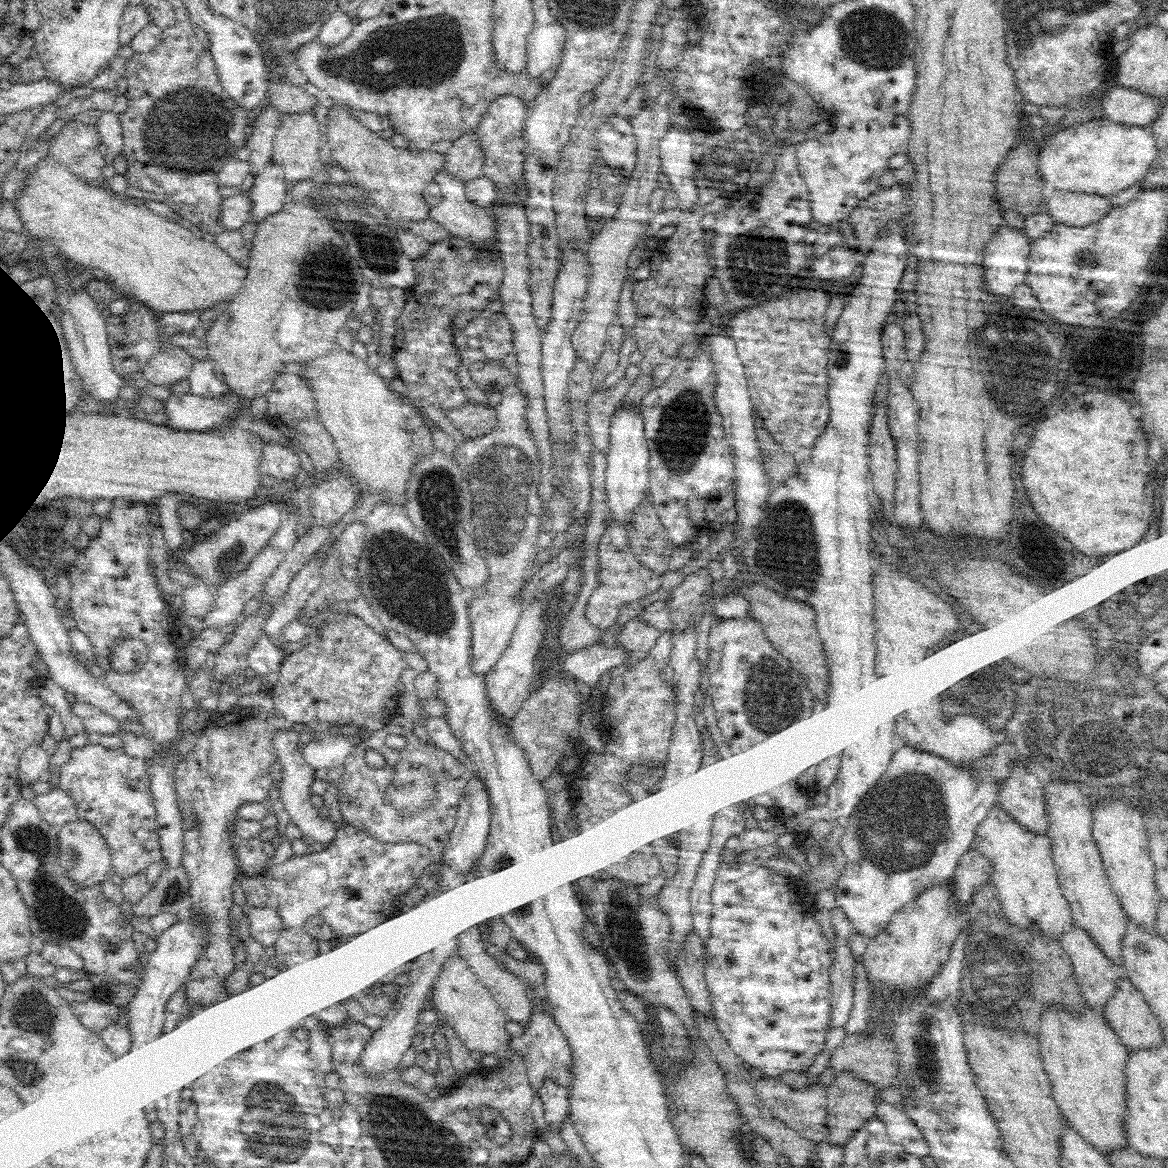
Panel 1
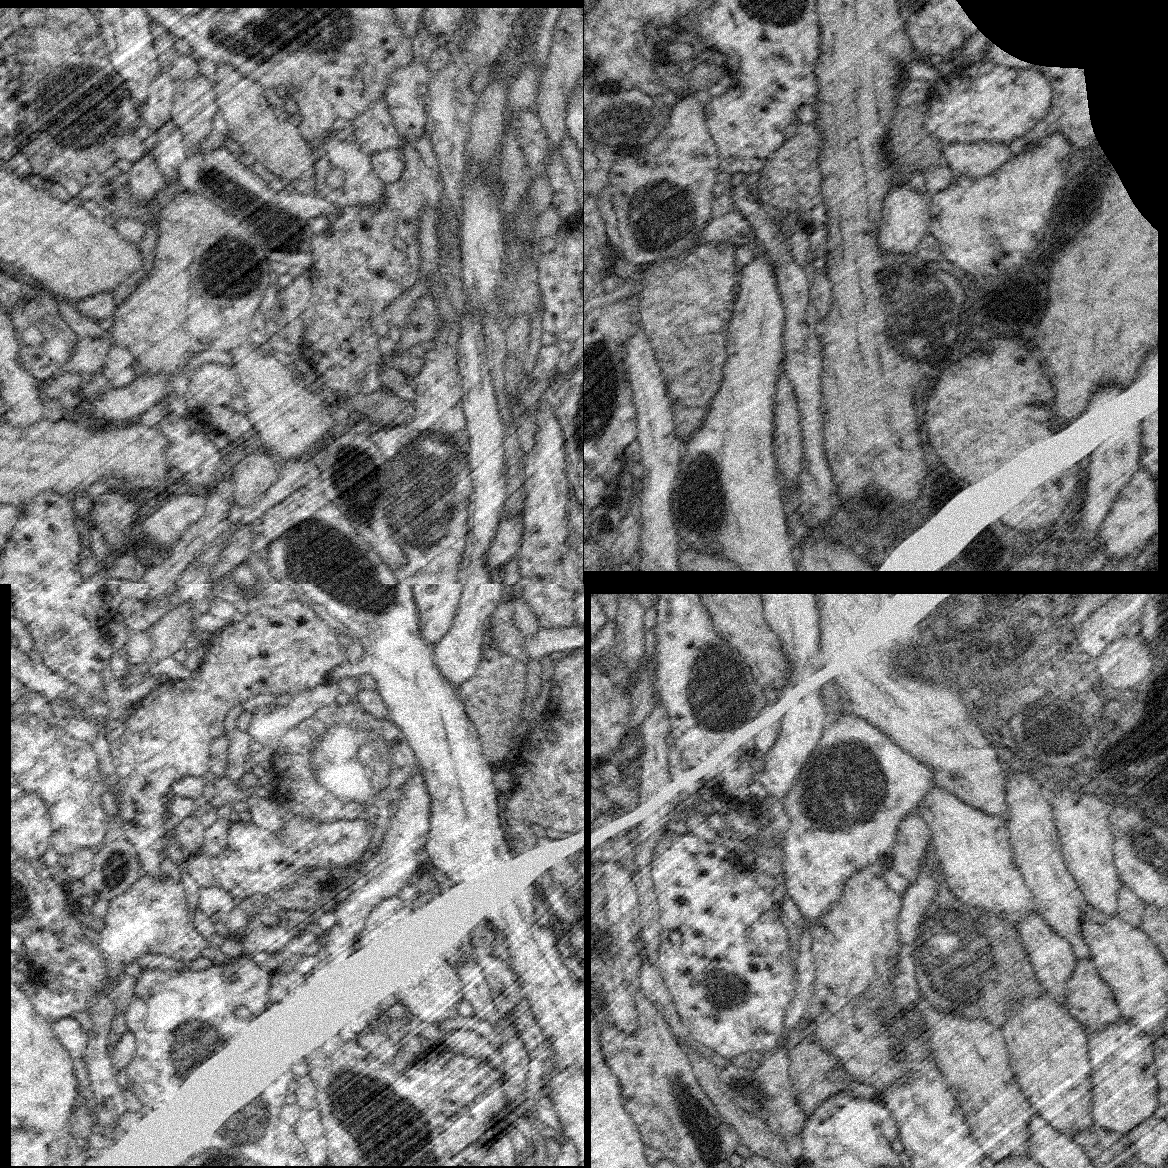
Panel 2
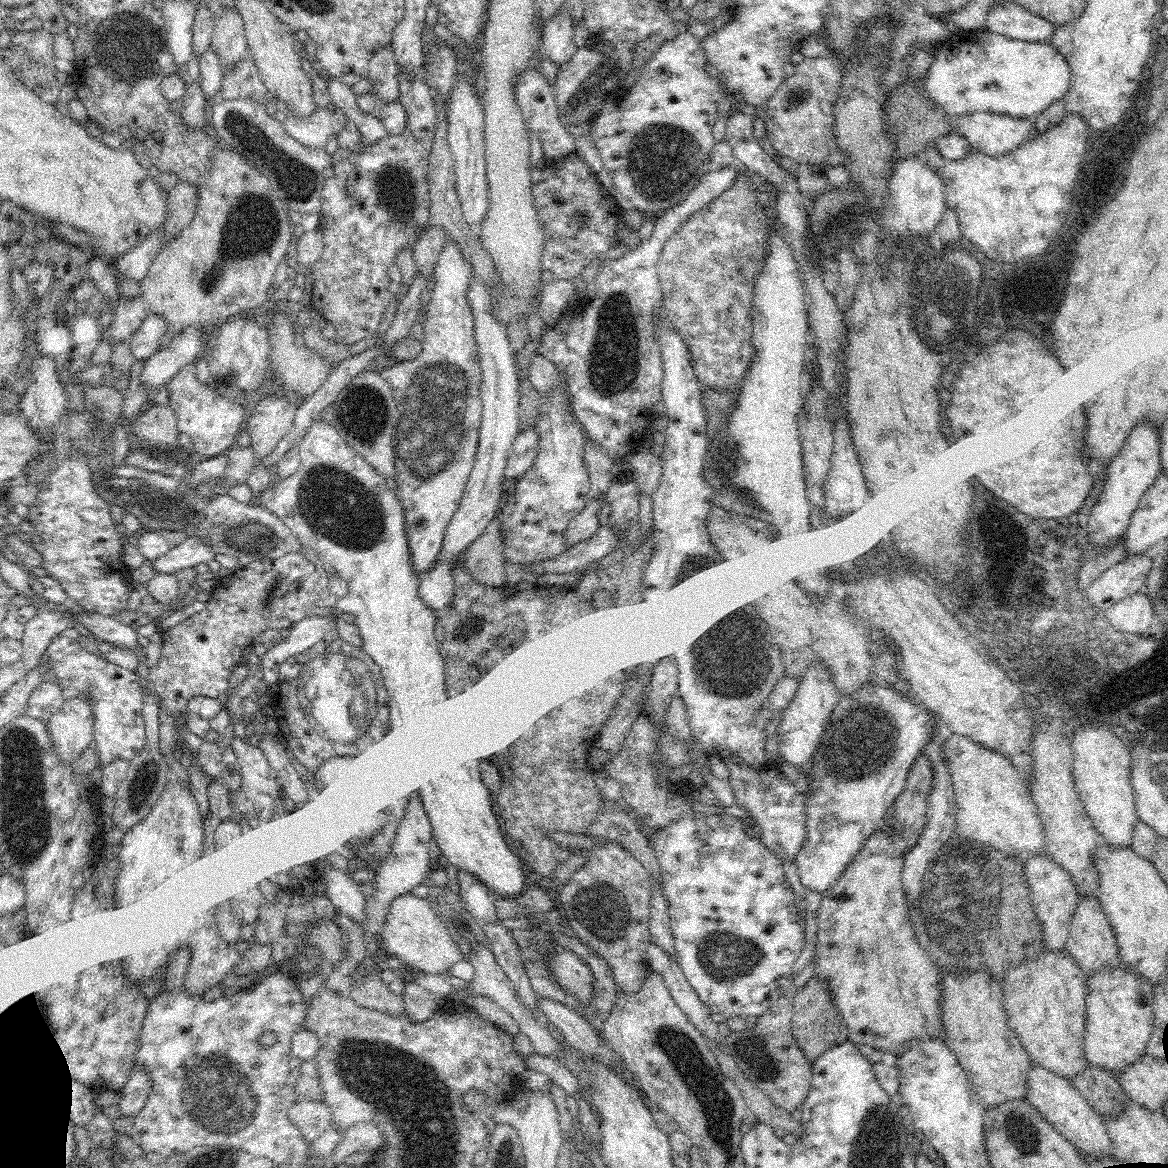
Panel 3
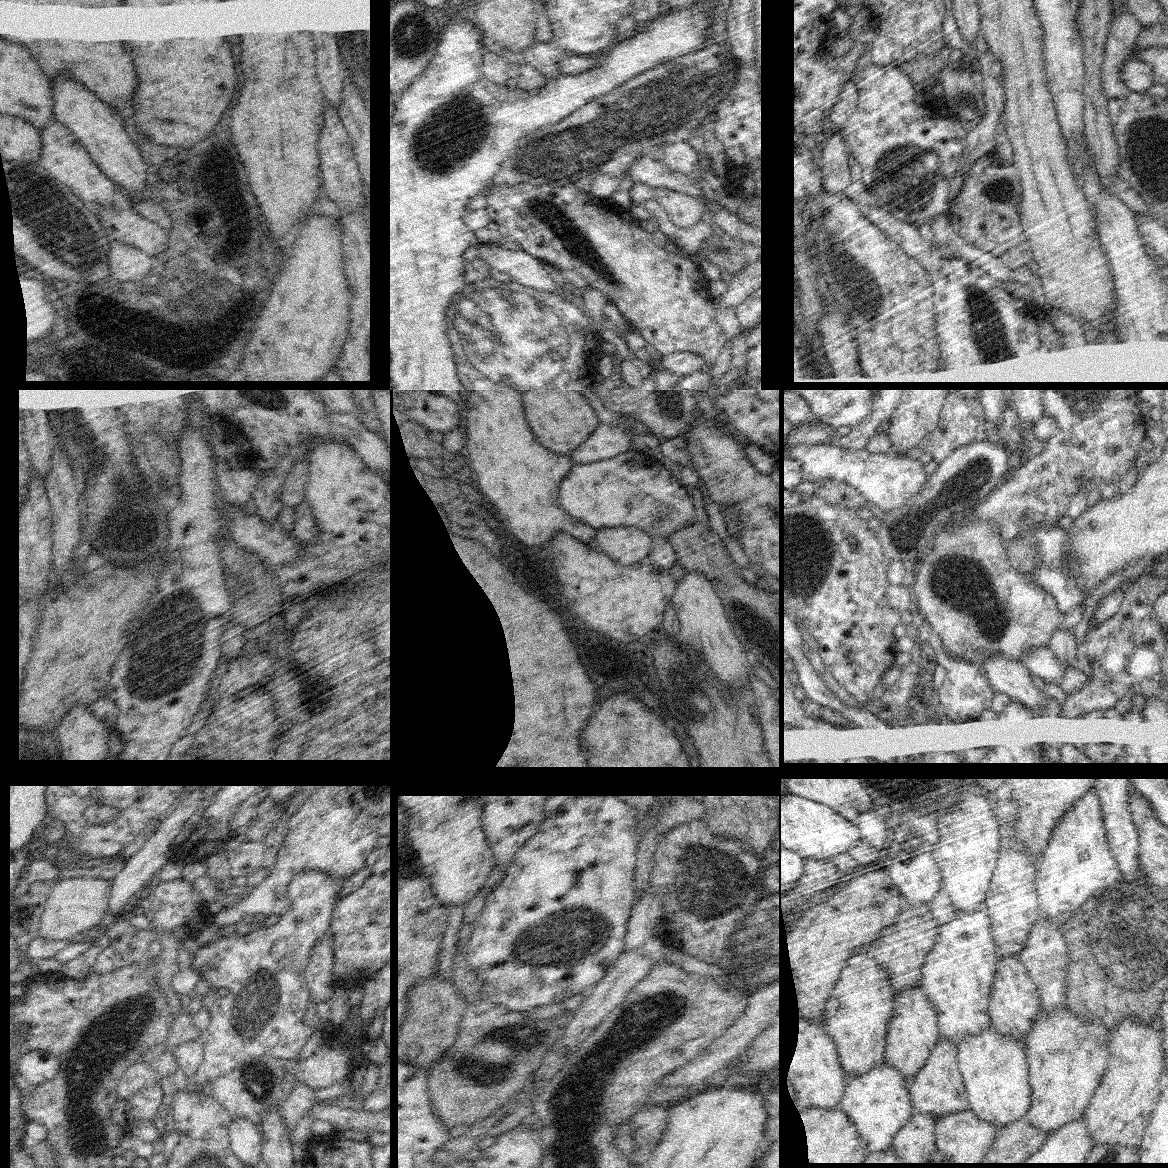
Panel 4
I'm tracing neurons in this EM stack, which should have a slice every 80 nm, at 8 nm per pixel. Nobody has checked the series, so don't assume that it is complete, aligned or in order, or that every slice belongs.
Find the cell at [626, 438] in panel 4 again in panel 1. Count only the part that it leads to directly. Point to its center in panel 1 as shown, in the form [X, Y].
[1122, 104]

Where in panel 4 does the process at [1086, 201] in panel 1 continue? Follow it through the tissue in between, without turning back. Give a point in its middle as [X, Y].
[628, 545]

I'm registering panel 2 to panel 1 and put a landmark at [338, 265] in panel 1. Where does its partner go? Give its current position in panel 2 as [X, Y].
[242, 248]

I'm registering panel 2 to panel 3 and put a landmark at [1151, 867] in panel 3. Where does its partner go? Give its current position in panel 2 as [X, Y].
[1146, 943]

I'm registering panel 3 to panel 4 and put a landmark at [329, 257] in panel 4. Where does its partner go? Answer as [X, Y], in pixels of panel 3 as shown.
[916, 631]

